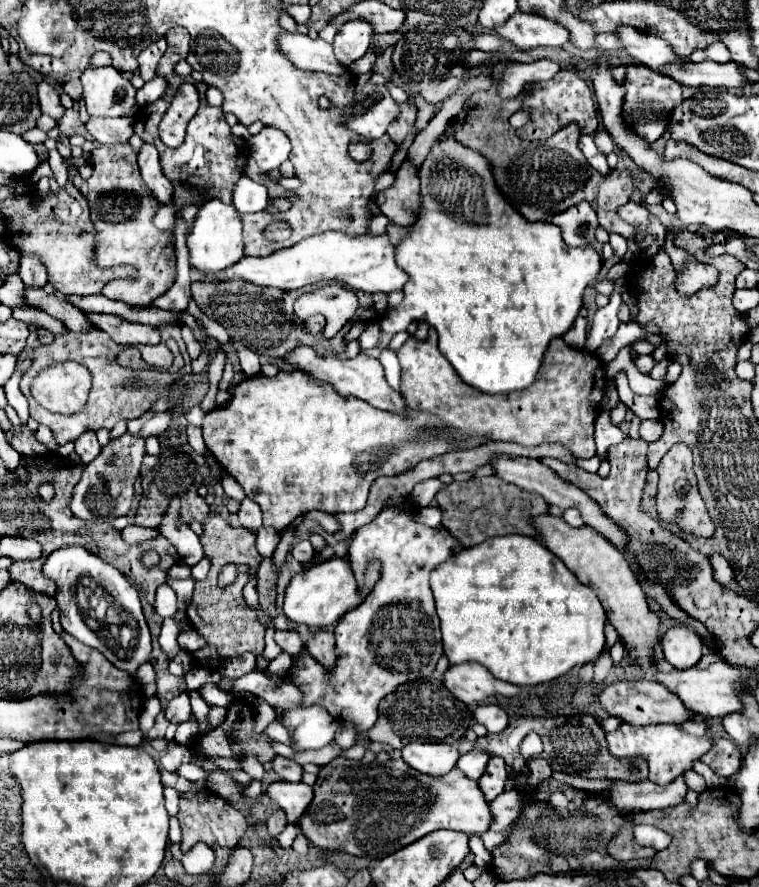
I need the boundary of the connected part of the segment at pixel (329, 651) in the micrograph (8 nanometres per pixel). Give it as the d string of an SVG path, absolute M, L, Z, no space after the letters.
M316 632L306 642L308 652L314 660L318 660L328 672L336 666L336 648L334 648L334 634L330 632Z

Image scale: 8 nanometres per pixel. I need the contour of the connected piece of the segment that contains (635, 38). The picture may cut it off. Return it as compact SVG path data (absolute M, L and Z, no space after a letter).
M618 28L618 34L622 38L622 44L626 52L640 64L654 68L658 72L666 70L672 62L682 60L676 50L658 36L650 36L646 32L638 32L634 28Z

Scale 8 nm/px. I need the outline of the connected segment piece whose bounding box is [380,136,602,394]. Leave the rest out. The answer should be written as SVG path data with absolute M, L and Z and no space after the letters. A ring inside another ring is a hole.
M438 138L420 168L420 182L422 208L418 220L412 224L412 234L398 244L398 266L410 276L404 286L406 298L398 308L386 310L380 328L396 334L406 330L414 318L424 320L436 328L440 352L468 386L484 394L506 394L528 388L536 380L548 344L572 328L582 308L584 288L596 278L602 266L600 254L594 248L570 248L564 244L558 226L528 222L518 212L512 212L512 206L494 192L486 158L462 148L454 138ZM450 208L484 210L480 220L486 220L486 224L454 222Z

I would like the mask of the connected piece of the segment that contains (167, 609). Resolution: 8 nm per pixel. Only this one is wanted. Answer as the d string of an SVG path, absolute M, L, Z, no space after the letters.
M168 586L168 588L160 588L158 592L162 592L164 590L164 596L168 596L168 600L156 600L156 606L154 606L154 610L162 616L162 618L168 618L168 616L174 616L176 614L176 594L174 594L174 590Z

